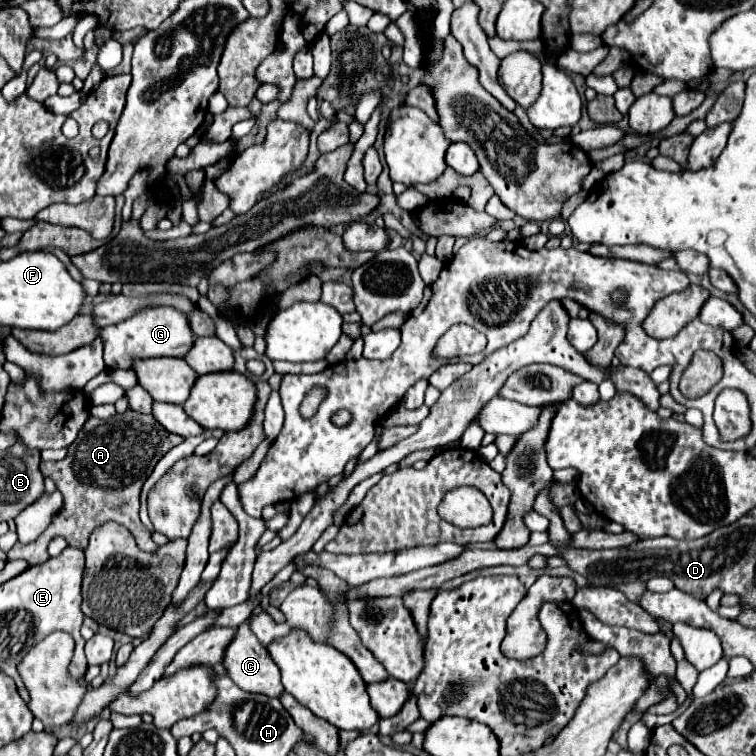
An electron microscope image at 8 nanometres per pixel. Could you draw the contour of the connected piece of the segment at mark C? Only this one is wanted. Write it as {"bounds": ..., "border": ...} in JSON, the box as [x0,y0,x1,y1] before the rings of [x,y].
{"bounds":[223,623,283,697],"border":[[[243,623],[243,625],[237,627],[237,633],[235,633],[233,641],[227,645],[227,649],[223,653],[223,667],[227,671],[227,677],[235,685],[239,685],[243,691],[263,693],[263,695],[271,695],[271,697],[279,697],[279,693],[283,691],[279,667],[275,665],[275,661],[271,661],[271,655],[267,653],[267,649],[249,631],[247,623]]]}

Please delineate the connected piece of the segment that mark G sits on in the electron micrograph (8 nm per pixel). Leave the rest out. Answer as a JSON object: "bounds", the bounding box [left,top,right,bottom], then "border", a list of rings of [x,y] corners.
{"bounds":[101,305,195,369],"border":[[[151,305],[137,311],[133,317],[101,329],[105,345],[105,365],[109,369],[129,369],[135,357],[185,357],[187,349],[195,343],[187,315],[167,305]]]}

